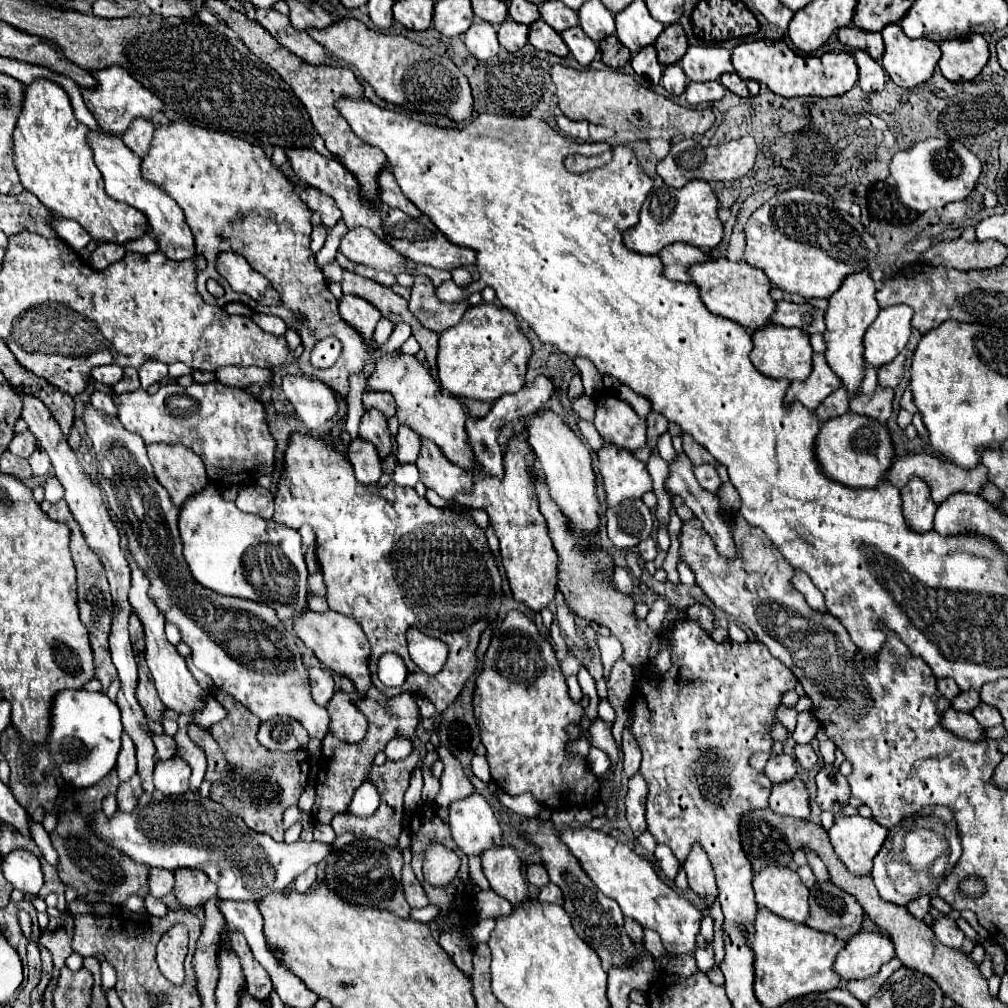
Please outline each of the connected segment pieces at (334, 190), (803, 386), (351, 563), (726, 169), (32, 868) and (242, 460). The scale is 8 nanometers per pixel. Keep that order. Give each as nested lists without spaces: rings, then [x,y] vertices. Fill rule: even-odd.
[[[288,148],[286,156],[294,168],[294,174],[312,188],[318,188],[320,192],[332,196],[338,204],[338,208],[342,210],[342,218],[346,222],[348,229],[353,229],[354,226],[364,226],[364,228],[371,229],[380,239],[387,242],[386,234],[382,231],[383,214],[380,210],[372,210],[368,204],[360,202],[360,186],[356,182],[356,178],[338,162],[338,160],[330,160],[322,154],[318,154],[312,148]]]
[[[814,354],[812,374],[804,382],[792,382],[786,400],[800,400],[806,408],[814,410],[828,394],[832,394],[838,388],[842,388],[842,380],[828,366],[824,354]]]
[[[298,432],[290,436],[290,444],[284,454],[284,474],[278,482],[274,506],[276,522],[284,522],[295,530],[301,527],[301,522],[308,522],[314,528],[316,556],[328,586],[326,600],[330,610],[352,616],[362,626],[372,646],[368,668],[374,688],[390,698],[402,692],[428,698],[434,702],[438,712],[444,712],[458,698],[464,682],[474,674],[478,666],[476,650],[480,644],[480,634],[498,616],[502,602],[502,578],[494,554],[488,548],[484,530],[478,528],[466,514],[458,514],[452,508],[434,508],[426,498],[418,496],[414,488],[398,486],[394,482],[388,482],[384,488],[360,484],[344,454],[322,440]],[[410,628],[418,628],[420,632],[438,638],[448,646],[448,660],[438,674],[426,676],[412,660],[408,660],[406,632]],[[386,652],[400,654],[408,666],[406,682],[398,688],[388,688],[378,680],[378,660]]]
[[[742,136],[738,140],[732,140],[732,142],[726,142],[726,144],[720,144],[720,146],[700,146],[698,142],[686,138],[686,140],[672,144],[670,152],[666,154],[666,158],[662,158],[658,162],[656,170],[658,170],[658,176],[668,186],[682,188],[686,182],[696,180],[696,178],[706,180],[706,182],[738,180],[752,170],[754,158],[756,158],[756,142],[754,142],[752,136]]]
[[[16,848],[8,856],[4,856],[2,870],[4,870],[4,878],[22,892],[36,896],[38,890],[42,888],[40,862],[32,852],[24,848]]]
[[[192,382],[188,388],[166,384],[154,394],[142,388],[114,394],[114,404],[122,426],[140,434],[146,444],[162,442],[192,448],[202,458],[214,484],[256,482],[260,476],[274,472],[276,440],[270,434],[264,404],[242,388],[228,388],[220,382]]]

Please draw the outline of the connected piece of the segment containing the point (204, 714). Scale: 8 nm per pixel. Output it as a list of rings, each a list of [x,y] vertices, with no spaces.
[[[210,696],[208,698],[208,704],[206,704],[206,708],[196,716],[196,720],[192,720],[194,724],[198,724],[200,728],[210,728],[212,724],[216,724],[216,722],[220,722],[224,716],[228,714],[228,710],[214,698],[214,696]]]

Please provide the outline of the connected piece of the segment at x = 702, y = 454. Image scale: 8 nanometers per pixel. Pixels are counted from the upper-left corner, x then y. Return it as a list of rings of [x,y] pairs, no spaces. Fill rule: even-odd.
[[[686,432],[682,434],[682,444],[684,444],[684,454],[692,460],[694,466],[700,466],[700,464],[718,466],[718,462],[712,458],[712,454],[710,454],[706,448],[698,446],[690,434],[686,434]]]

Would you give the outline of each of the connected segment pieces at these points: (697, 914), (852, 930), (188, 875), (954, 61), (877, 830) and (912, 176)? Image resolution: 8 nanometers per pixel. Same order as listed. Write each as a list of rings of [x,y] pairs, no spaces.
[[[592,828],[566,830],[562,834],[562,842],[580,860],[584,872],[598,886],[598,890],[614,898],[620,910],[624,912],[624,916],[634,918],[644,928],[658,932],[664,948],[670,954],[694,954],[696,952],[696,936],[700,934],[702,910],[688,898],[680,896],[666,882],[662,882],[662,878],[658,876],[650,860],[636,854],[624,844],[620,844],[620,852],[616,852],[618,840],[604,832],[592,830]]]
[[[832,882],[814,884],[810,888],[810,918],[808,926],[820,932],[830,932],[848,942],[862,930],[864,910],[852,894],[832,886]]]
[[[198,868],[174,870],[174,880],[174,896],[184,908],[203,906],[217,895],[217,886]]]
[[[968,34],[940,44],[942,58],[938,62],[944,78],[952,82],[972,80],[988,62],[988,42],[980,34]]]
[[[842,816],[836,818],[828,830],[830,844],[846,868],[858,876],[866,876],[872,870],[872,858],[878,854],[888,830],[872,818]]]
[[[928,138],[922,142],[912,144],[906,150],[896,152],[889,162],[890,182],[902,200],[904,206],[916,210],[916,212],[926,212],[930,208],[942,208],[950,202],[964,200],[978,176],[980,176],[980,164],[978,158],[964,148],[960,142],[944,142],[940,138]]]

